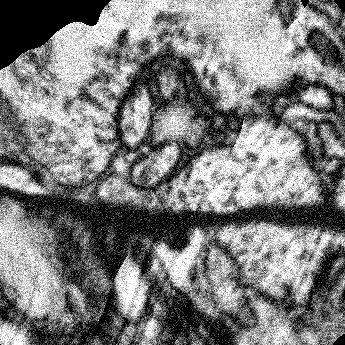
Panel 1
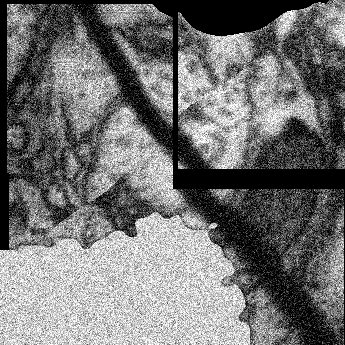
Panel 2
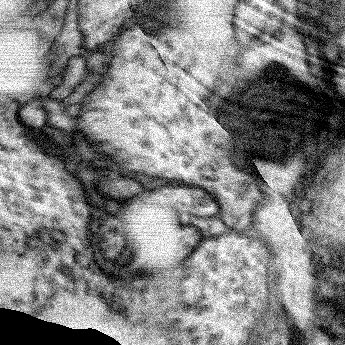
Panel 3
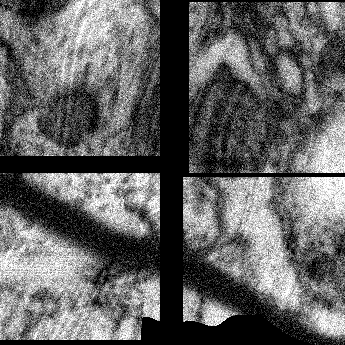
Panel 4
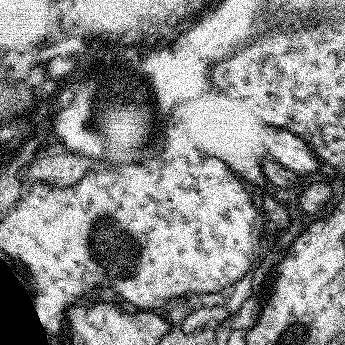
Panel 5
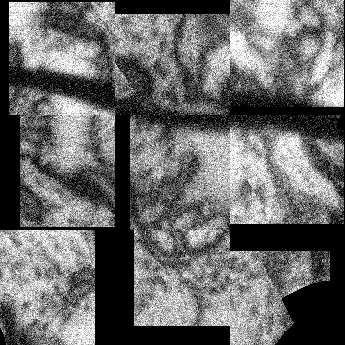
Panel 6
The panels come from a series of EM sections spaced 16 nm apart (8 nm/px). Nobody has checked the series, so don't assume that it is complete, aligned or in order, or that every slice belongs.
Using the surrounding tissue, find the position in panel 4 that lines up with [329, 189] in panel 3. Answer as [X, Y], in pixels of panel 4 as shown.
[305, 181]

